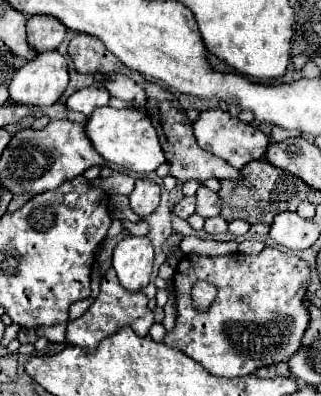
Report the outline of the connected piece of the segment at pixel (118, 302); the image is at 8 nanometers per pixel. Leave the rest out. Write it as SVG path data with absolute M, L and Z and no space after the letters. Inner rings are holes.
M109 269L101 281L101 291L99 291L97 299L93 301L93 305L79 319L73 319L67 323L67 343L81 347L83 353L93 353L93 351L97 351L99 343L105 337L113 335L117 329L121 329L125 325L129 325L139 337L145 337L149 333L149 327L153 325L153 313L147 307L147 297L141 291L137 291L137 293L125 291L117 281L115 271Z

